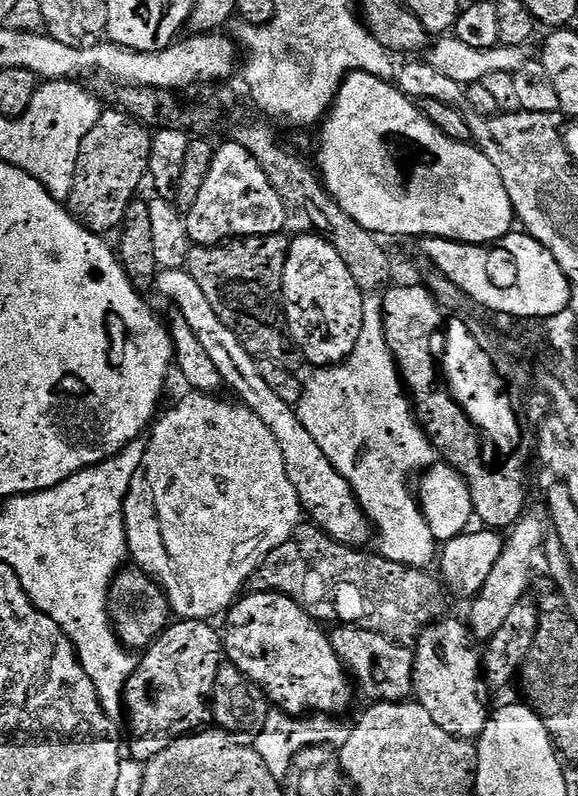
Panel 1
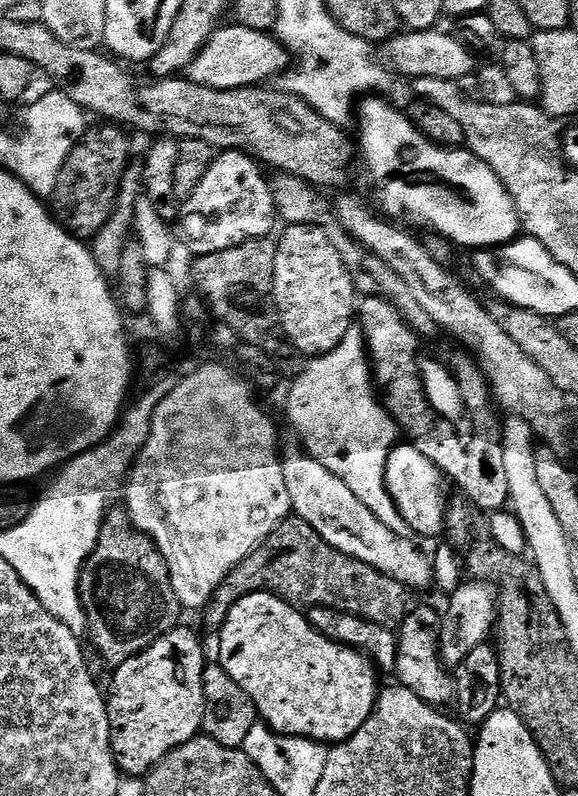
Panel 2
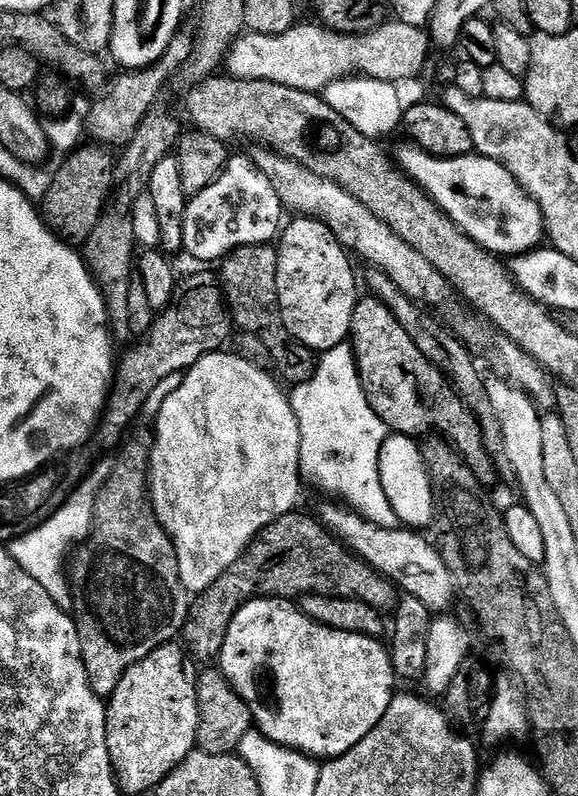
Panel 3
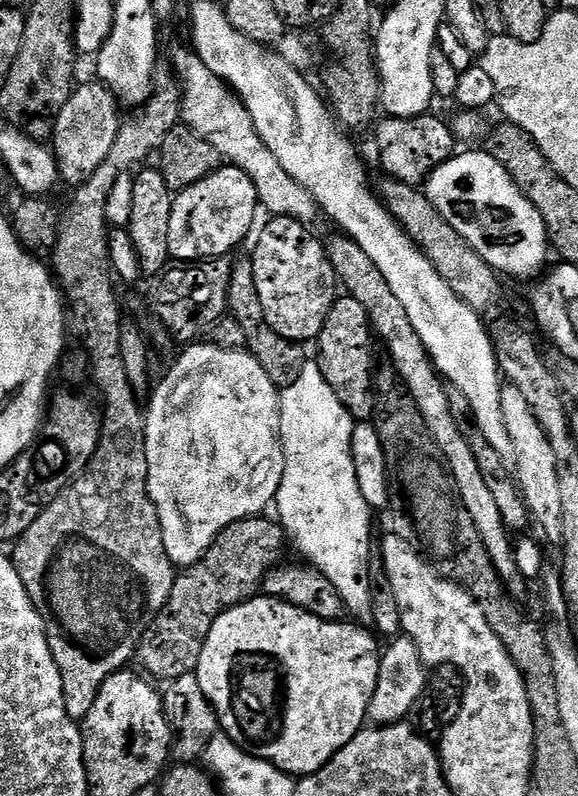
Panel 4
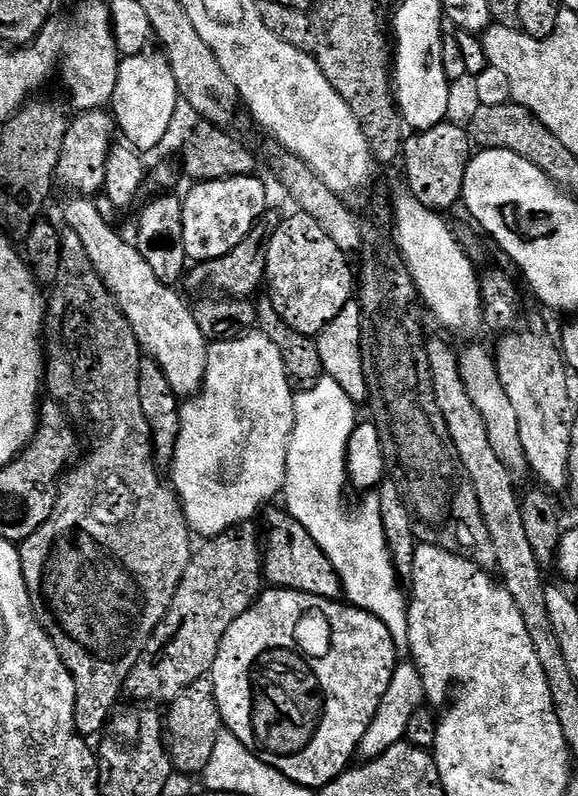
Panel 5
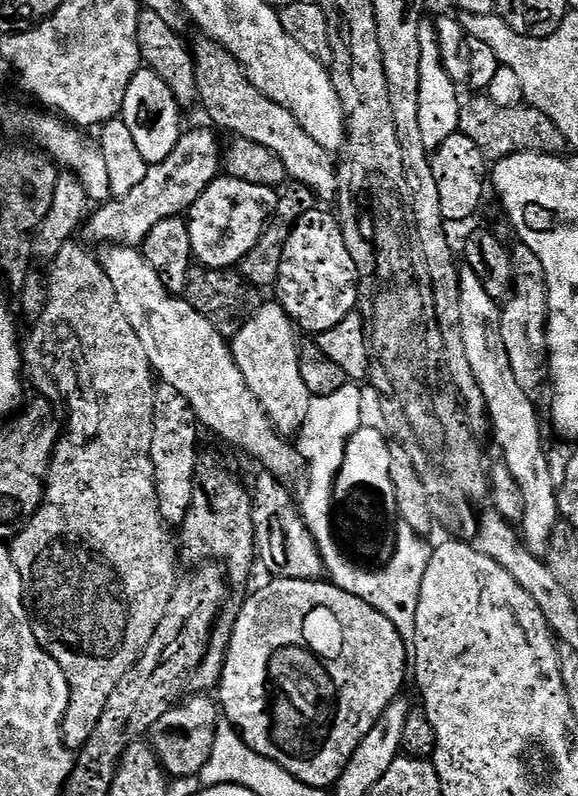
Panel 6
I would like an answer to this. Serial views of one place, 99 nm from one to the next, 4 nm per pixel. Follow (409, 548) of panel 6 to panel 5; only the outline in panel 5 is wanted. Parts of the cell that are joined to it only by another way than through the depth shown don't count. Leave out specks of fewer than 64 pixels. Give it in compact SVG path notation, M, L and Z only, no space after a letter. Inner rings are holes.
M318 382L310 391L297 393L295 395L295 426L292 431L291 438L288 439L287 446L287 472L284 479L284 487L282 489L282 504L285 511L290 513L300 525L306 527L307 533L314 538L314 542L318 543L319 549L326 554L330 559L331 565L334 566L335 572L338 574L341 583L341 591L345 596L345 599L352 604L355 608L360 608L364 612L370 613L374 617L378 617L380 621L390 630L391 638L398 646L404 646L408 643L409 624L408 624L408 605L409 601L407 595L402 592L403 585L398 579L398 575L395 570L395 566L392 562L392 556L389 552L389 546L387 544L387 538L382 522L381 514L381 502L379 495L372 494L368 497L360 506L358 512L348 512L346 508L346 488L348 489L349 475L347 471L347 455L348 444L351 438L351 434L356 429L358 423L358 417L356 417L356 410L352 402L353 397L346 391L342 390L340 386L331 382Z

